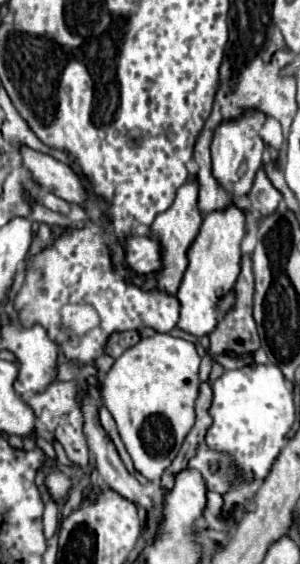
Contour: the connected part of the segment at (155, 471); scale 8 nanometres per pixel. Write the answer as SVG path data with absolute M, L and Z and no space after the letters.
M154 334L128 348L102 382L104 406L118 424L118 434L134 468L150 482L158 480L176 458L180 444L194 426L194 402L200 390L200 356L190 340Z

